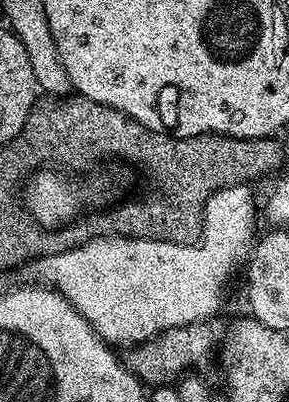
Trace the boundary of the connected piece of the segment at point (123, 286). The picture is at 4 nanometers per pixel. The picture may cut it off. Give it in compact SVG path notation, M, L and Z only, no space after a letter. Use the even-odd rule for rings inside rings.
M240 183L234 187L227 189L219 189L209 199L209 206L205 213L205 225L200 240L192 245L179 245L178 243L168 243L162 238L159 241L151 241L150 239L123 239L120 237L102 237L100 239L89 239L85 243L77 244L75 249L67 249L67 253L55 253L48 255L46 259L38 259L32 264L31 270L37 274L36 282L41 285L48 284L54 291L58 291L66 301L74 307L81 316L86 319L92 326L97 336L110 345L118 343L122 349L136 347L139 343L145 343L148 339L153 339L156 335L161 335L167 329L175 329L182 327L187 323L199 323L209 321L214 318L213 315L221 307L221 295L217 291L213 291L213 283L225 283L229 279L229 274L240 265L246 262L247 256L250 254L251 248L255 243L255 234L253 235L253 226L259 223L259 211L255 206L255 195L253 199L252 186Z

